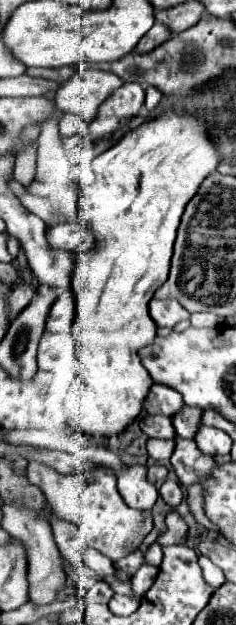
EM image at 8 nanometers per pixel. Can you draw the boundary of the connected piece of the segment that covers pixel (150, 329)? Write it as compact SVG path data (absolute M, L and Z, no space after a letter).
M176 116L174 120L152 120L152 122L146 122L146 124L138 126L136 130L128 132L116 146L112 146L110 150L106 150L104 154L94 158L92 170L94 170L96 180L94 180L92 186L82 190L80 200L78 200L78 222L82 224L82 228L86 228L92 234L94 246L90 250L76 252L76 268L74 268L74 274L72 274L72 288L74 288L76 306L78 306L78 314L76 314L76 320L74 320L74 326L72 326L72 336L76 340L78 378L76 378L76 384L72 384L64 406L66 406L66 414L68 414L68 426L74 432L82 432L82 434L90 434L90 436L112 436L112 434L122 432L142 412L142 400L146 398L146 392L150 390L152 380L150 380L150 374L146 372L146 368L138 360L138 348L142 348L146 344L152 344L154 338L156 338L156 324L148 316L148 302L154 298L154 292L168 278L172 246L174 246L174 238L176 238L176 228L180 224L180 216L182 216L186 204L196 194L196 190L202 184L202 180L206 176L210 176L216 170L218 164L220 164L220 154L214 150L212 142L208 138L206 124L200 122L198 118L192 118L192 116Z

